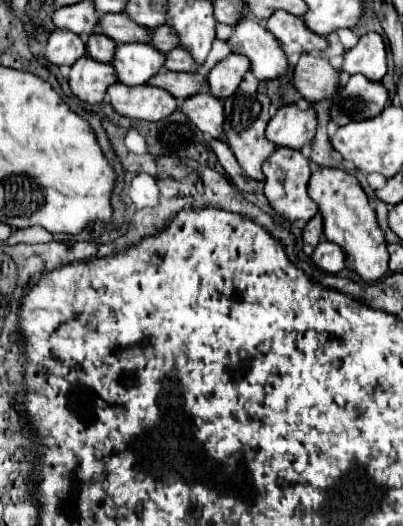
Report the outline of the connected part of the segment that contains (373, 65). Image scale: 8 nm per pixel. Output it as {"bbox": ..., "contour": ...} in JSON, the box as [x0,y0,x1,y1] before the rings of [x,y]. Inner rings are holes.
{"bbox":[343,32,387,82],"contour":[[[367,32],[359,38],[359,42],[345,54],[343,72],[347,74],[363,74],[373,82],[381,82],[387,74],[387,52],[381,34]]]}

